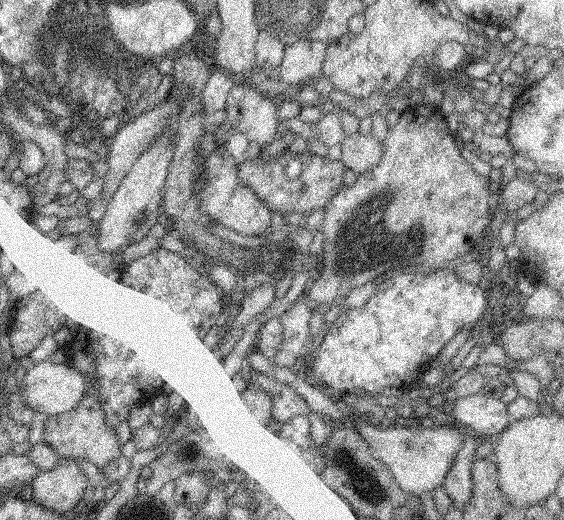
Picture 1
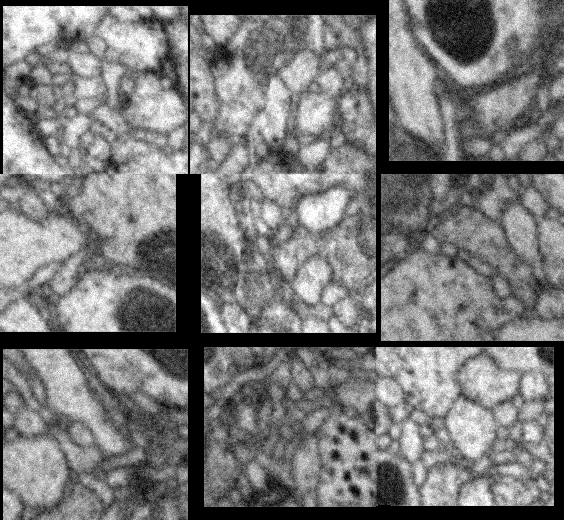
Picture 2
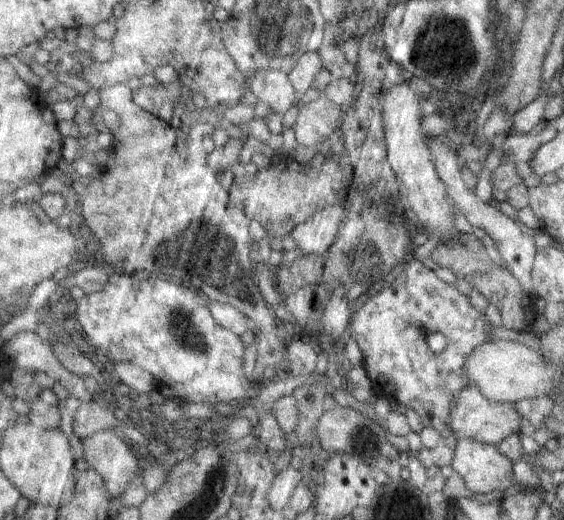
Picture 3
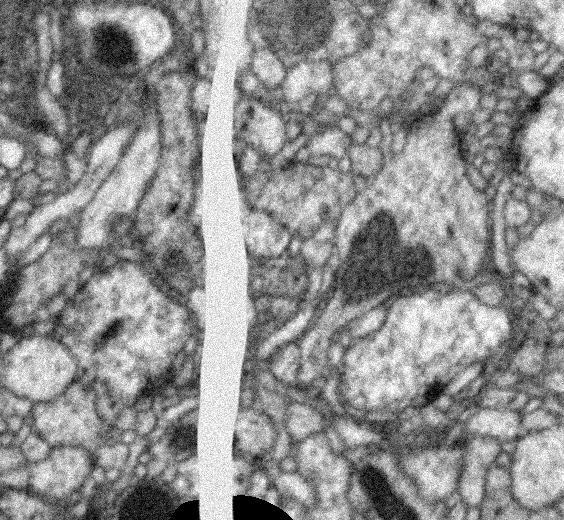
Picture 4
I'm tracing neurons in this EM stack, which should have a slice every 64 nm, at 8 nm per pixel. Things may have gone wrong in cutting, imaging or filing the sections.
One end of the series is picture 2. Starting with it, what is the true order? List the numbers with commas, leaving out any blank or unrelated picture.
2, 3, 4, 1

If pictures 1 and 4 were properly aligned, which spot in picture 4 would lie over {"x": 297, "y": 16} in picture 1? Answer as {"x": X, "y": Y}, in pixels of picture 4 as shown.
{"x": 293, "y": 33}

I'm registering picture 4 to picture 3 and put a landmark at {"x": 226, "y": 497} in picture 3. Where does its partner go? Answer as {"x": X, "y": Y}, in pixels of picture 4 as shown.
{"x": 370, "y": 502}

